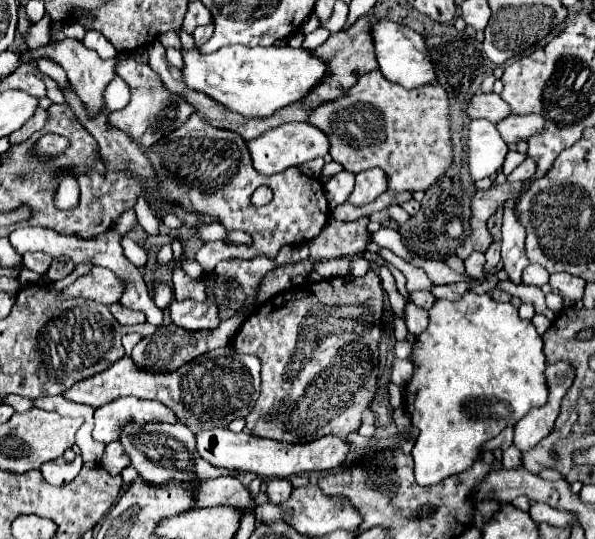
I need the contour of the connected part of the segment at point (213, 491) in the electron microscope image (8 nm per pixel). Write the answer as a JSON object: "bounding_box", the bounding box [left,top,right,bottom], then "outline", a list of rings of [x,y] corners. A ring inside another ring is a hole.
{"bounding_box":[197,477,267,509],"outline":[[[217,477],[209,481],[201,481],[197,487],[197,507],[213,507],[213,505],[233,505],[237,509],[249,507],[249,501],[255,505],[267,503],[265,491],[249,493],[249,489],[235,477]]]}

